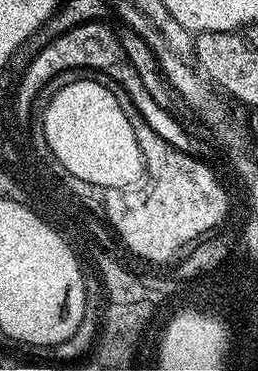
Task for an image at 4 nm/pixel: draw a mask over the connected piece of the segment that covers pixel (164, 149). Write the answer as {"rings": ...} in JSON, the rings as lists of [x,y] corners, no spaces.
{"rings":[[[79,67],[76,70],[59,72],[40,89],[34,105],[46,108],[53,96],[61,92],[61,88],[65,88],[70,82],[86,81],[101,82],[105,88],[109,88],[109,92],[113,92],[117,104],[121,104],[121,108],[129,116],[129,124],[133,124],[133,136],[137,136],[137,144],[143,149],[143,181],[130,188],[116,188],[107,198],[112,221],[140,254],[150,258],[166,258],[167,254],[171,254],[187,238],[194,237],[199,231],[206,230],[212,223],[219,221],[224,212],[223,192],[203,166],[176,154],[177,148],[171,147],[153,132],[139,114],[129,92],[116,80],[107,77],[103,71]]]}

